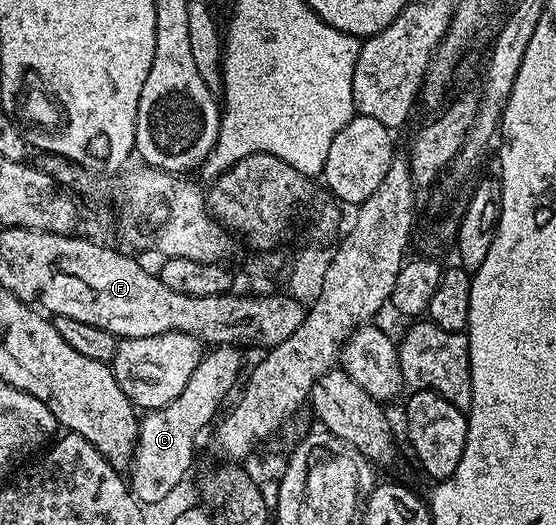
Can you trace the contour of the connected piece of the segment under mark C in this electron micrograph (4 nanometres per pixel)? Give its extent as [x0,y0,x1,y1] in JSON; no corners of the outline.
[129,345,244,508]

